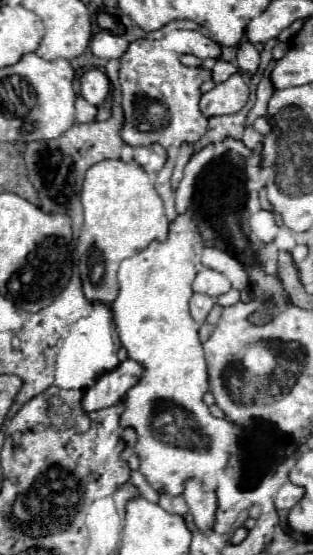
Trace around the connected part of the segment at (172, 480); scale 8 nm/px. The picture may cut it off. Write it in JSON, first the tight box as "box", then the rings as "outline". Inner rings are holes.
{"box":[93,213,237,497],"outline":[[[191,213],[179,215],[169,227],[167,241],[153,241],[143,251],[123,259],[119,265],[119,295],[113,301],[111,311],[121,345],[127,349],[129,359],[139,361],[145,367],[145,373],[125,395],[127,405],[121,415],[119,429],[103,439],[103,443],[95,447],[93,455],[99,465],[107,463],[109,455],[121,441],[123,429],[135,429],[135,449],[137,457],[141,457],[137,471],[157,493],[167,493],[169,497],[181,495],[185,479],[201,479],[205,491],[215,491],[217,471],[227,467],[229,445],[237,441],[233,423],[227,419],[215,419],[201,401],[207,393],[209,375],[199,341],[199,325],[191,319],[187,307],[193,295],[191,283],[195,277],[195,267],[189,261],[191,235]],[[155,431],[161,431],[161,437]],[[161,439],[165,443],[161,443]]]}

